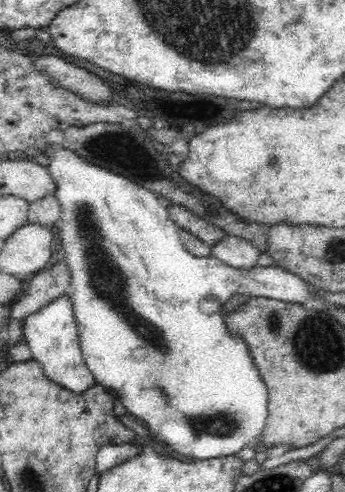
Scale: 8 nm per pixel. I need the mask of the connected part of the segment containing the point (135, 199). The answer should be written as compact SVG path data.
M48 145L43 149L43 153L49 158L47 169L50 176L54 179L56 190L55 197L60 203L61 218L58 221L61 230L62 246L65 250L65 261L70 271L70 285L74 289L74 294L70 297L73 304L73 313L77 326L79 343L81 352L86 361L86 366L94 375L95 382L100 386L108 388L114 396L122 402L127 412L140 420L147 430L146 438L148 442L144 444L134 445L134 443L126 444L124 447L107 447L100 448L95 458L96 473L101 476L102 473L110 471L112 468L122 465L128 458L134 458L136 454L140 454L148 444L152 447L170 446L170 450L174 450L176 454L182 456L190 456L197 460L204 461L210 458L226 457L236 452L240 452L246 445L256 443L259 434L265 427L268 416L268 389L258 372L257 366L254 364L254 358L250 355L250 350L246 343L237 334L232 334L225 325L225 315L223 310L219 308L216 312L206 313L202 310L200 304L209 298L214 298L218 304L226 304L230 297L234 294L243 294L250 298L269 298L290 302L291 304L302 304L308 298L319 298L314 292L314 287L298 275L292 274L278 266L262 267L256 265L254 268L234 268L216 257L210 256L194 256L190 254L182 244L179 237L180 228L169 218L169 213L165 203L161 204L161 198L154 194L151 190L140 186L140 183L132 182L125 176L114 174L105 168L90 164L76 152L65 150L61 146Z

